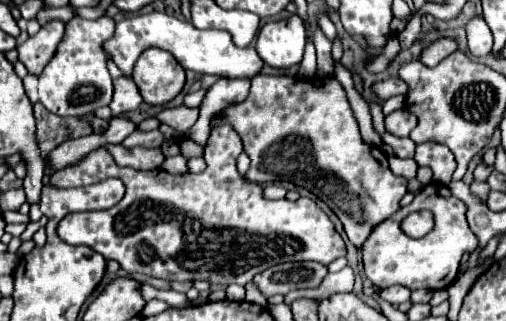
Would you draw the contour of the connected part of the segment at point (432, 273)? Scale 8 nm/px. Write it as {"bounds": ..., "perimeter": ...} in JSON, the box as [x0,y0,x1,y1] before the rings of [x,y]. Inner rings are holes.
{"bounds":[362,182,478,290],"perimeter":[[[430,182],[414,196],[412,204],[400,208],[388,220],[376,224],[372,236],[368,236],[368,240],[362,244],[364,272],[380,290],[392,284],[404,284],[410,290],[442,290],[454,282],[462,254],[472,252],[476,248],[476,242],[478,240],[466,222],[466,206],[458,198],[454,198],[444,184]],[[416,210],[430,210],[434,214],[434,230],[418,240],[406,236],[400,228],[404,216]]]}

